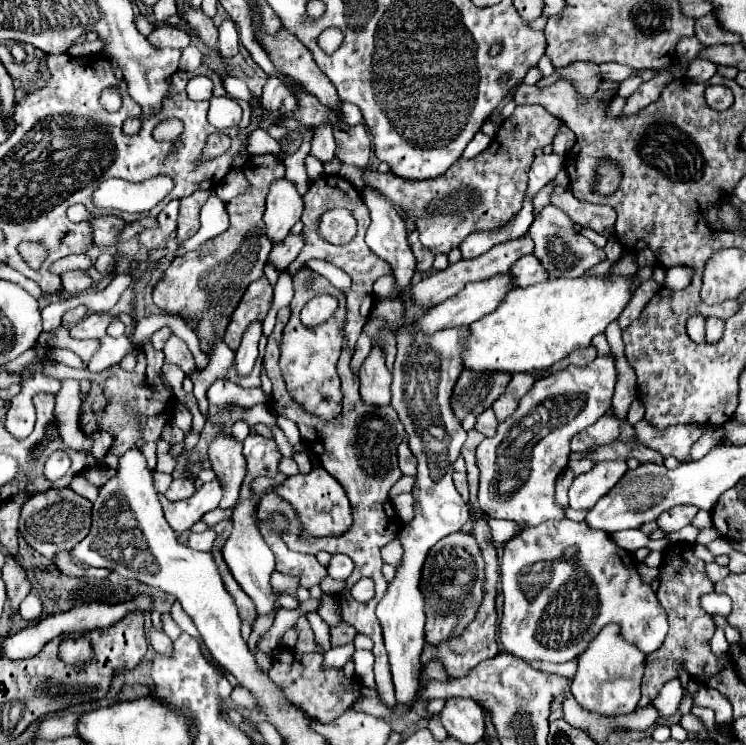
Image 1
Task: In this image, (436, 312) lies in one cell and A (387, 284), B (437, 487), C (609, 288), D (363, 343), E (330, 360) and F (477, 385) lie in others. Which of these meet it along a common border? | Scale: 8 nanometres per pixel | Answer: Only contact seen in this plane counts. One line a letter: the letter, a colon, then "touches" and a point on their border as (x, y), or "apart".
A: apart
B: touches (444, 328)
C: touches (496, 308)
D: apart
E: apart
F: apart

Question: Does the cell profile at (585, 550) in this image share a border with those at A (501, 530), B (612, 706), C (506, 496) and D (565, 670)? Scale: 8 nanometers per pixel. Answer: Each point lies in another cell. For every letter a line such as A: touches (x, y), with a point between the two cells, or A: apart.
A: touches (511, 539)
B: touches (619, 634)
C: touches (543, 523)
D: touches (553, 662)

